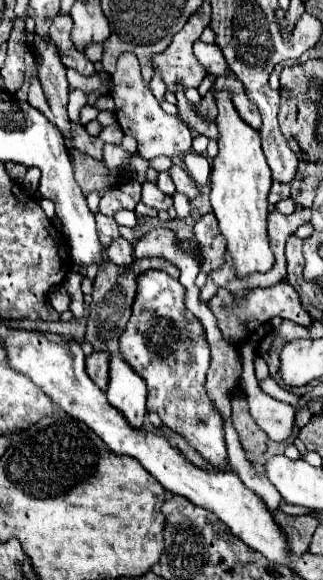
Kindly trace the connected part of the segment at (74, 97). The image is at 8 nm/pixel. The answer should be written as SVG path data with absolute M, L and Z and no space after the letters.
M70 89L70 103L68 103L68 117L78 123L78 113L86 105L86 93L80 89Z

